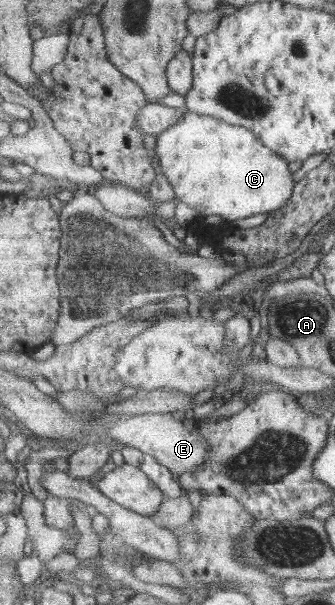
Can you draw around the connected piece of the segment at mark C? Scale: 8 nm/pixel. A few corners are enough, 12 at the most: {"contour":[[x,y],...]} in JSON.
{"contour":[[186,109],[161,172],[204,217],[271,213],[295,173],[251,128]]}

